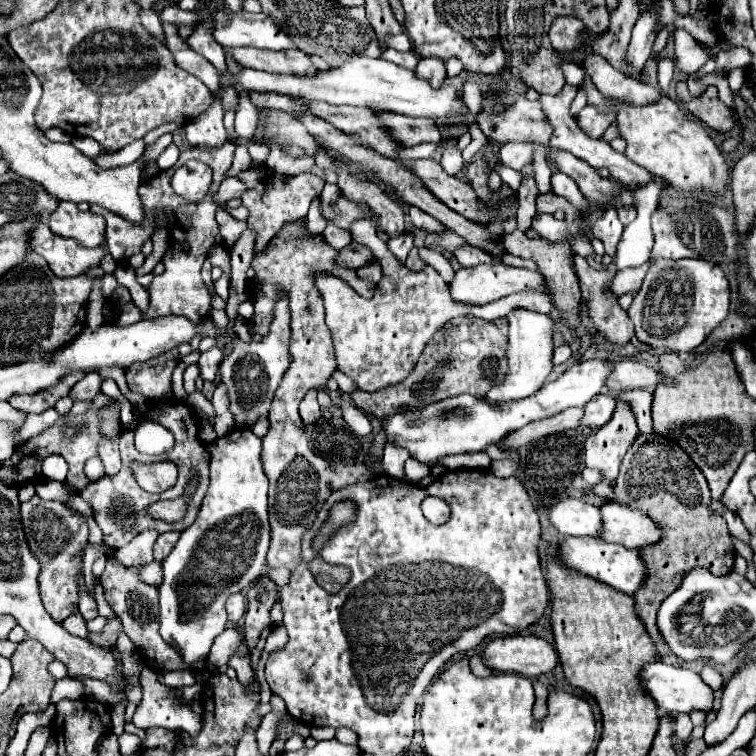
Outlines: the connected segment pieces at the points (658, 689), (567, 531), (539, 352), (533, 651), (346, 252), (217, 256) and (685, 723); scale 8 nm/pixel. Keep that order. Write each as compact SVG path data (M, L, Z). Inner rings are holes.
M653 662L653 664L643 666L641 680L647 694L653 696L653 700L659 704L663 712L693 712L693 710L699 710L703 714L713 712L713 700L715 700L713 690L693 670L669 666L663 662Z
M569 496L549 508L549 520L563 536L599 538L603 532L599 508Z
M515 310L509 314L509 348L507 348L507 358L509 358L509 374L503 380L501 386L493 386L489 390L487 400L493 404L507 402L507 400L517 400L533 394L539 390L539 384L545 382L545 378L551 374L553 364L553 320L547 314L537 314L529 310Z
M505 636L481 644L485 664L495 672L521 674L533 678L549 674L559 664L555 648L537 636Z
M355 242L345 246L335 256L335 266L347 268L347 270L357 270L357 268L367 266L371 262L379 262L379 258L375 258L375 254L367 246L361 246L361 244L355 244Z
M221 245L212 246L206 255L207 259L213 266L222 269L228 277L230 276L231 264L229 254L221 247Z
M677 714L677 718L675 718L675 730L677 730L677 738L681 738L681 740L689 738L689 734L693 730L689 714Z

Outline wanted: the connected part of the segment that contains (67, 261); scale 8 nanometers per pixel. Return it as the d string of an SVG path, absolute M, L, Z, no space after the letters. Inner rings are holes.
M37 222L29 230L29 250L41 254L55 276L79 276L91 266L99 266L105 258L105 248L85 248L73 238L55 236L45 222Z

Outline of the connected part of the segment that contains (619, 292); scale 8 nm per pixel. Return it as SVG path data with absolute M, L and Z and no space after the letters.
M649 262L639 266L639 268L627 268L627 270L619 270L613 278L613 282L609 284L609 292L613 296L623 296L627 292L637 292L641 288L641 282L647 274L647 268L649 268Z

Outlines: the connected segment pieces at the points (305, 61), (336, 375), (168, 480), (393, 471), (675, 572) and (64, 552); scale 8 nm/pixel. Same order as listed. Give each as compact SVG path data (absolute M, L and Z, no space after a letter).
M225 48L225 50L231 52L241 66L249 66L249 68L271 72L271 74L305 76L305 74L315 74L317 72L311 58L301 50L287 50L287 52L253 50L253 48L243 48L243 50Z
M335 370L331 376L333 376L333 380L339 384L341 392L345 392L345 394L351 394L351 392L353 392L353 388L357 388L357 386L355 386L355 382L353 382L349 376L345 376L343 372L339 372L339 370Z
M171 462L135 464L133 474L139 486L147 492L165 492L167 488L175 486L175 480L177 480L177 468L173 468Z
M387 442L385 444L385 456L383 456L383 466L385 466L385 474L393 476L393 478L403 478L403 464L409 458L409 450Z
M639 434L631 450L625 454L621 472L615 480L615 500L637 510L647 512L653 522L663 530L663 538L657 546L641 550L641 556L649 564L649 580L635 592L637 614L647 626L649 636L663 646L661 634L655 624L655 614L661 602L681 586L681 578L695 566L707 568L713 576L727 574L733 566L735 550L727 530L727 524L719 516L709 516L707 504L711 502L705 476L693 466L689 456L673 442L651 434Z
M33 496L31 500L21 504L21 522L29 542L29 550L41 564L41 572L37 576L41 586L41 598L45 610L51 614L55 622L63 622L67 616L75 614L79 602L79 584L77 574L83 562L83 548L89 536L87 518L81 512L67 508L55 500L41 500Z

